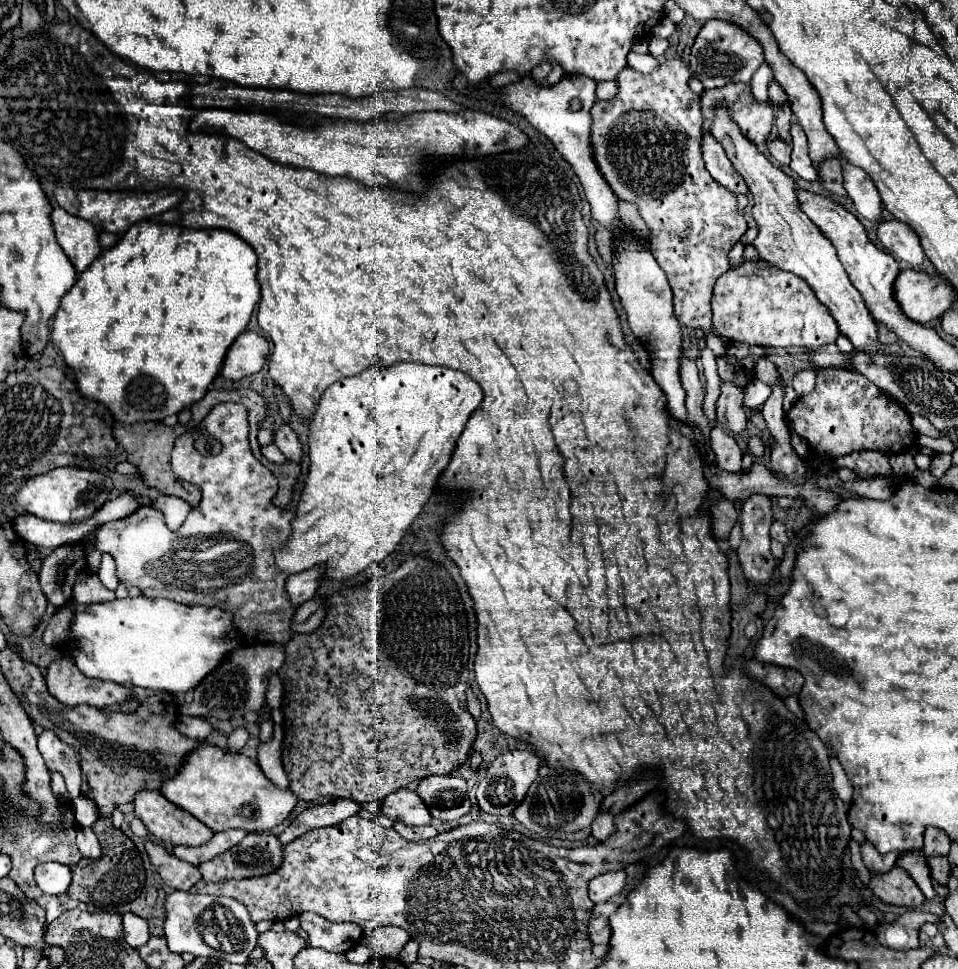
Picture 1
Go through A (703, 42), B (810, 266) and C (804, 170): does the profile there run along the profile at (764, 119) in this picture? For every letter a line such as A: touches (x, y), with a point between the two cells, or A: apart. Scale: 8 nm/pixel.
A: touches (726, 84)
B: touches (734, 121)
C: apart

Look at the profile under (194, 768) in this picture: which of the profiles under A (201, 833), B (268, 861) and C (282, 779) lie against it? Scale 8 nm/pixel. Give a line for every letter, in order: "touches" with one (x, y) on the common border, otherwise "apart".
A: touches (185, 810)
B: touches (259, 831)
C: touches (267, 777)

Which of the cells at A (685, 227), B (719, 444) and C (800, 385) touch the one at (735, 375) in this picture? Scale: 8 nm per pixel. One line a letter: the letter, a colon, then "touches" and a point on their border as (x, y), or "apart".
A: touches (725, 351)
B: apart
C: apart

